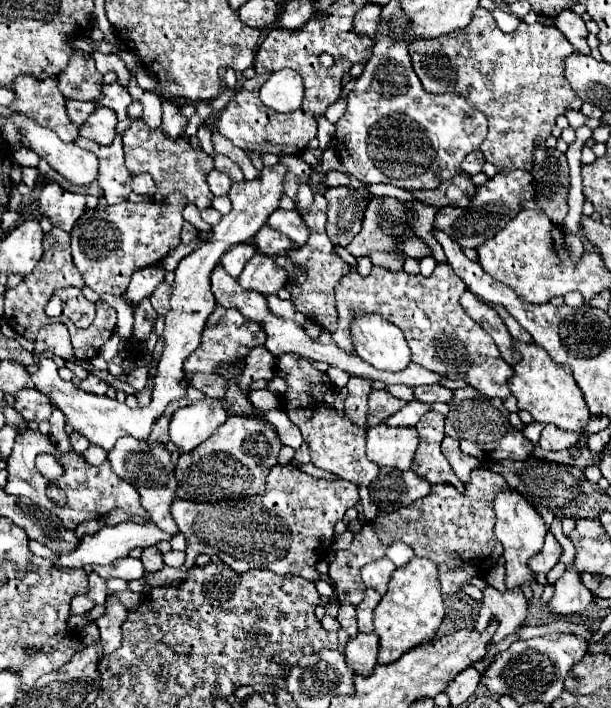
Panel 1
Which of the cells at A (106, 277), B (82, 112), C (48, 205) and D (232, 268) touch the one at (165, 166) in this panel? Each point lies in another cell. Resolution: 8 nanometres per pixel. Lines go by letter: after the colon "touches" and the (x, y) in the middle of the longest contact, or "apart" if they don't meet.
A: touches (170, 193)
B: apart
C: apart
D: apart

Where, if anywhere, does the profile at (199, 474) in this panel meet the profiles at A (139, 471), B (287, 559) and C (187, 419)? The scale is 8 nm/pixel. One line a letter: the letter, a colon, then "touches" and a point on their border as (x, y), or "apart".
A: touches (177, 482)
B: touches (233, 498)
C: touches (208, 436)

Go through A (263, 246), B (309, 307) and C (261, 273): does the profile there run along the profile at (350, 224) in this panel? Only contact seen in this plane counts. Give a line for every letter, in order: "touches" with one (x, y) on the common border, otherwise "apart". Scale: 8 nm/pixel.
A: apart
B: touches (326, 221)
C: apart

